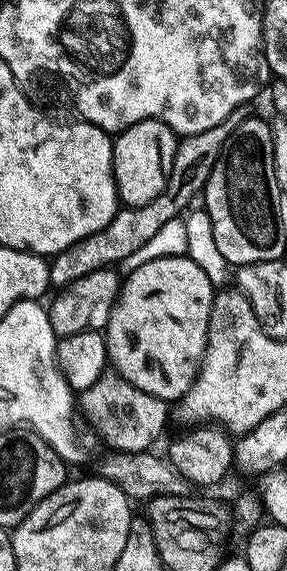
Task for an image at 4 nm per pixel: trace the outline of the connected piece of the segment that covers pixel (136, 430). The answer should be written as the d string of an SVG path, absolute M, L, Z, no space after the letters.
M109 372L91 388L80 391L79 414L89 421L89 426L113 450L149 450L152 442L165 430L165 421L171 418L166 399L156 398L135 388L126 378Z

